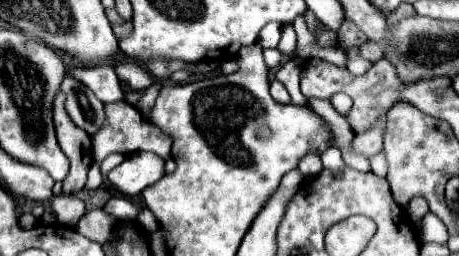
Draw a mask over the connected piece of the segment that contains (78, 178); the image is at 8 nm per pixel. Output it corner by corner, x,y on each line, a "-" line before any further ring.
58,92
54,98
54,128
56,128
56,138
62,148
62,152
70,160
70,172
64,178
64,192
72,194
84,188
88,168
92,164
92,146
90,146
90,136
76,128
72,120
68,120
68,114
64,112
64,94

